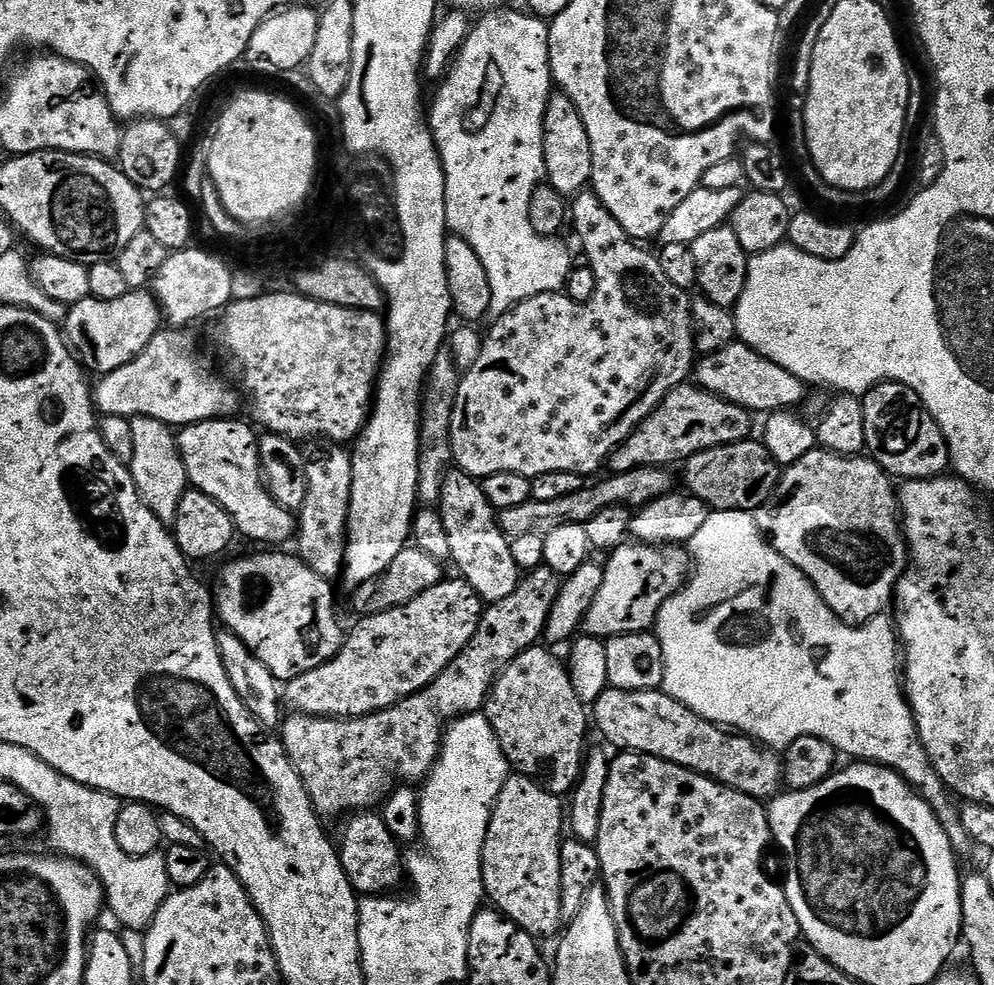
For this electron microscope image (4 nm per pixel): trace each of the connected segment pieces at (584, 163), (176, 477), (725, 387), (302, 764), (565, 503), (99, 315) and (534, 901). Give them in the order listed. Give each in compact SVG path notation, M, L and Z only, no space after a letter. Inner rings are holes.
M553 94L548 97L544 115L544 174L546 182L558 194L571 198L585 191L592 183L594 154L590 154L590 134L582 126L582 114L570 97Z
M149 416L131 417L132 429L134 430L134 458L130 461L134 486L138 486L138 494L154 510L154 514L163 524L171 525L178 514L178 502L182 502L184 493L189 491L188 471L184 460L180 457L180 447L176 444L177 433L169 425L163 424L158 418Z
M733 342L714 354L700 356L694 364L694 380L710 394L720 396L726 402L734 402L753 414L795 409L795 404L803 400L806 391L804 381L790 374L790 370L778 366L778 362L770 362L770 358L758 354L743 342Z
M535 568L533 572L527 573L514 594L502 598L502 602L485 607L474 638L470 638L462 654L458 654L458 658L454 658L454 662L450 662L450 666L446 666L446 670L442 670L442 674L438 674L430 686L386 710L369 716L347 718L307 716L304 712L285 715L282 720L282 743L294 770L302 778L316 815L321 818L344 818L349 814L364 814L379 809L399 784L416 786L427 780L440 758L440 745L444 743L446 725L459 717L479 713L488 700L496 677L504 671L505 666L518 658L518 654L533 647L539 641L536 639L544 636L544 627L560 593L561 583L562 577L549 568Z
M667 467L635 468L629 472L617 472L608 474L605 480L597 479L597 484L589 483L579 488L574 494L566 494L566 498L557 498L551 502L538 502L527 500L522 506L510 506L499 513L500 528L504 535L511 538L518 534L550 534L550 530L558 526L570 526L571 524L584 524L598 510L606 510L606 506L615 504L627 504L633 510L639 510L652 500L664 496L673 491L672 476Z
M130 290L122 298L102 301L88 296L82 302L71 305L68 317L62 322L64 339L76 354L76 359L89 373L113 372L126 362L136 360L142 350L162 328L162 313L155 295L148 290Z
M509 775L492 807L490 826L486 830L486 842L482 850L482 874L487 899L493 900L495 907L533 938L555 937L561 931L562 894L560 893L560 831L566 828L566 808L561 797L546 791L529 776Z

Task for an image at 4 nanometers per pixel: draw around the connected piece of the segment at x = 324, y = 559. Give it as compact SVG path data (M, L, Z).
M324 442L313 456L306 470L306 502L302 502L302 510L298 514L298 527L294 533L295 551L301 560L314 570L323 580L332 582L343 573L346 542L348 541L348 515L350 514L350 486L354 482L352 469L352 453L343 443Z

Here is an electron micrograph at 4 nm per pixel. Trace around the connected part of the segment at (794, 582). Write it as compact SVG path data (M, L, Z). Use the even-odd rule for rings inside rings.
M709 511L702 522L698 534L690 541L690 555L694 561L694 571L684 587L676 593L672 599L662 606L660 615L654 625L655 635L660 638L662 646L662 658L664 659L664 683L663 691L673 696L678 702L682 702L694 714L706 718L711 724L721 725L729 730L745 736L751 736L753 740L773 749L784 750L788 745L796 741L799 736L813 736L822 738L834 746L837 753L844 752L856 762L880 764L883 768L892 768L904 780L911 783L912 787L927 800L928 805L934 810L934 814L940 820L942 830L946 830L946 838L950 838L950 846L961 857L968 856L974 851L974 845L970 834L966 834L966 826L962 826L962 818L959 811L952 809L953 797L944 784L936 779L936 771L922 746L920 736L916 733L916 720L912 717L912 708L908 704L908 697L904 695L902 683L902 648L898 643L898 633L893 617L881 614L864 624L845 624L826 606L826 602L818 594L818 590L778 550L774 550L768 543L763 532L760 531L755 515L750 512L717 512Z

